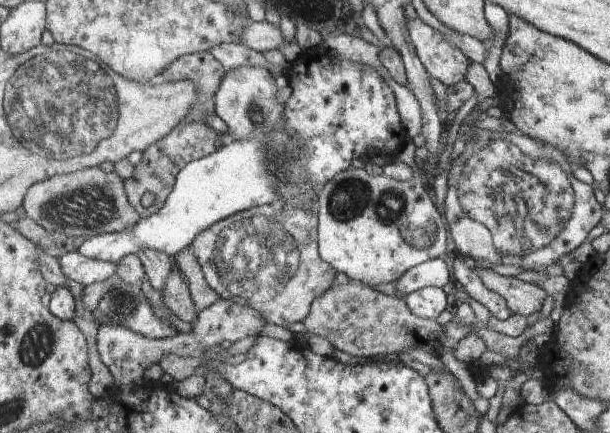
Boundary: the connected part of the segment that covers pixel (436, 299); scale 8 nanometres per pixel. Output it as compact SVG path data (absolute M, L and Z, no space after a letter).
M426 287L406 296L408 308L423 319L438 319L448 307L448 295L443 288Z

